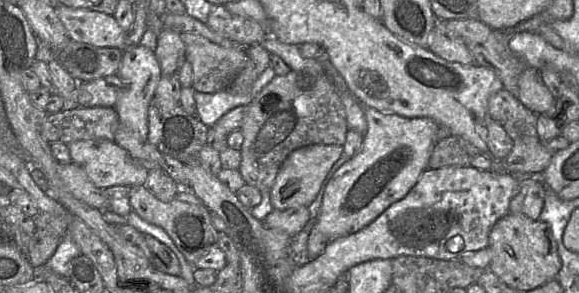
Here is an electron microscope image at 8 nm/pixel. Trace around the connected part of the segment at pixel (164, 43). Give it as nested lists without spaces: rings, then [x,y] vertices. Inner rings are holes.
[[[164,28],[157,38],[156,57],[161,66],[162,75],[178,75],[180,68],[186,61],[185,45],[181,39],[181,32],[171,28]]]

